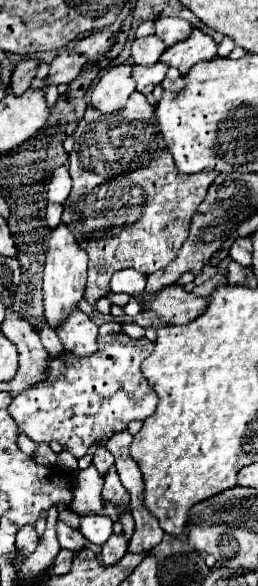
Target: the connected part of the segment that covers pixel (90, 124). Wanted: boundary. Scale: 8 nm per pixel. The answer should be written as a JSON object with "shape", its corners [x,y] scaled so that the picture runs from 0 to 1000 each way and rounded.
{"shape":[[[519,159],[496,179],[442,193],[388,193],[341,179],[333,196],[295,217],[287,254],[271,261],[271,299],[287,323],[248,343],[240,381],[256,381],[302,418],[341,432],[341,490],[333,514],[364,524],[380,510],[426,500],[426,476],[465,459],[527,459],[581,469],[643,456],[705,425],[705,415],[736,394],[736,374],[767,357],[767,346],[798,336],[814,312],[837,305],[837,292],[775,292],[752,299],[705,299],[674,285],[667,265],[643,258],[628,227],[612,224],[612,206],[597,203],[597,183],[566,172],[550,159]]]}

